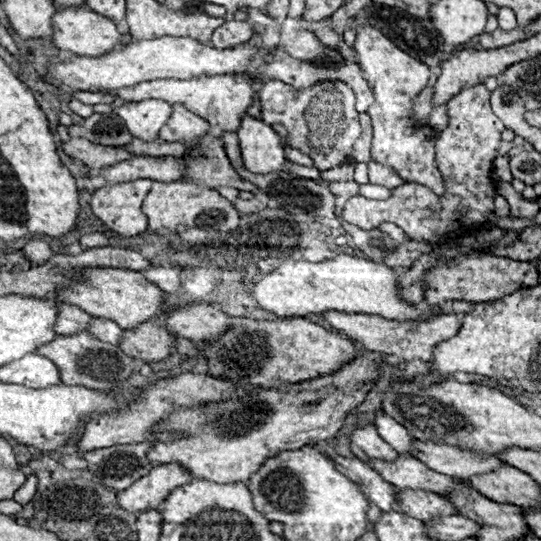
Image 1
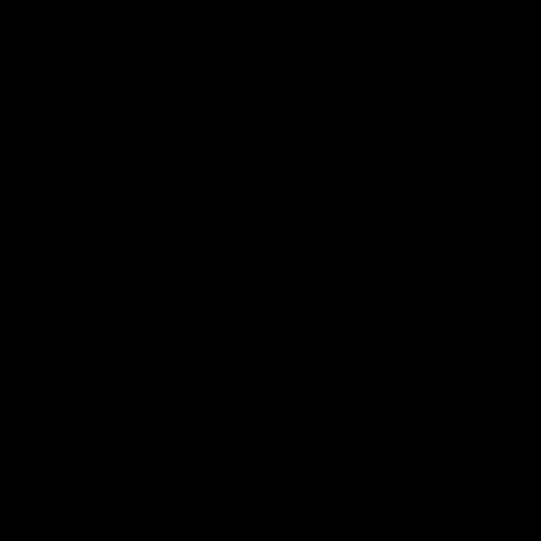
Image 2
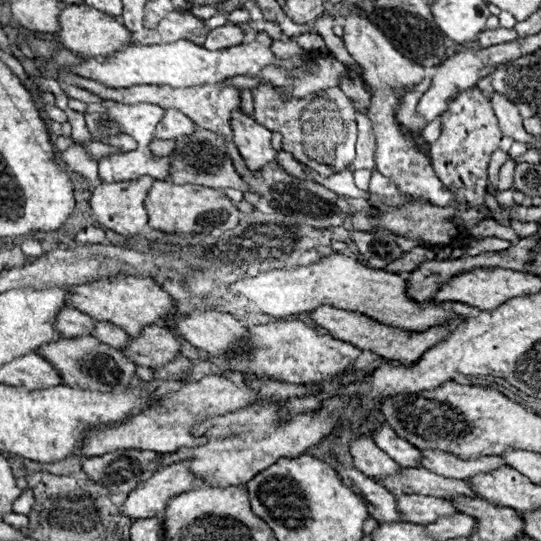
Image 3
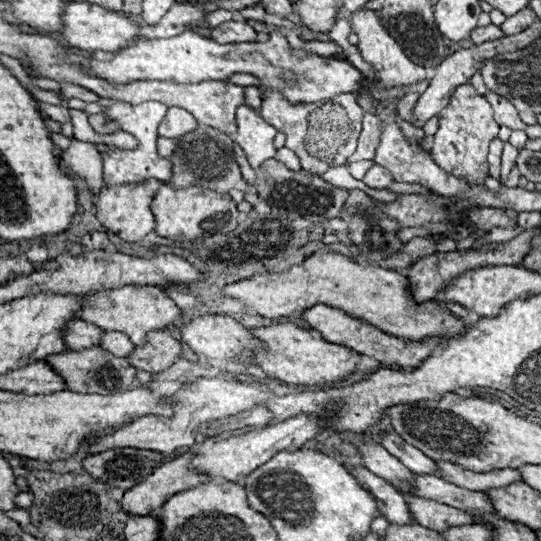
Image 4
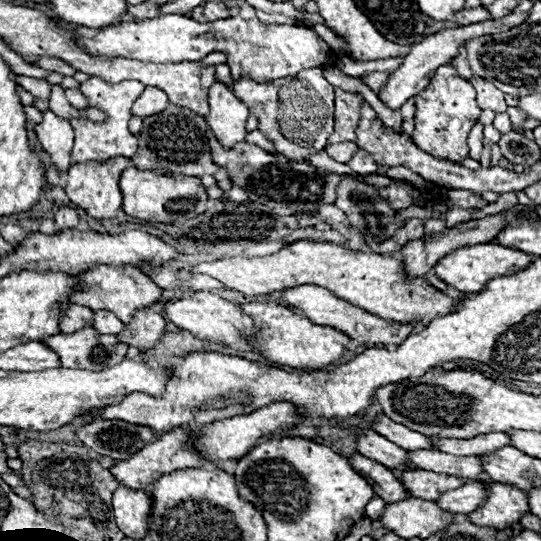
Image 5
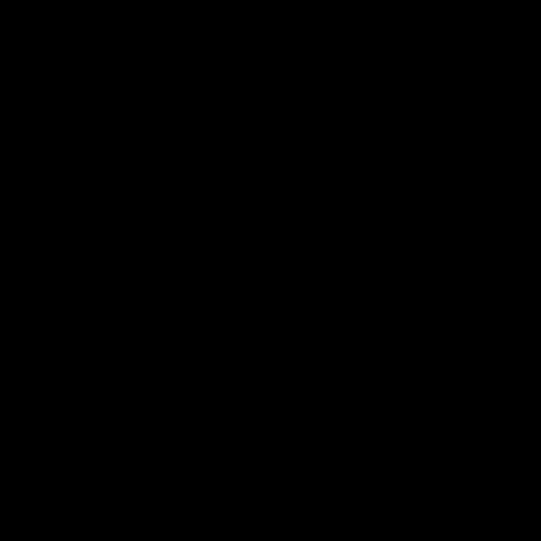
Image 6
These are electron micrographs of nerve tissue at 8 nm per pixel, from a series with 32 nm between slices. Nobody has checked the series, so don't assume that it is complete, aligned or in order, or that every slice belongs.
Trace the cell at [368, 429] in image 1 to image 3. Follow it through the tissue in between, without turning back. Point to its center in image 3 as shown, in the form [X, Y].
[367, 457]

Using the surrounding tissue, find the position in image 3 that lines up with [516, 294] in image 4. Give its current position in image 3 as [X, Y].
[517, 292]

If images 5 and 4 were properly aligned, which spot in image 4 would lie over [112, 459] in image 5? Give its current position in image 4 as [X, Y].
[124, 488]

